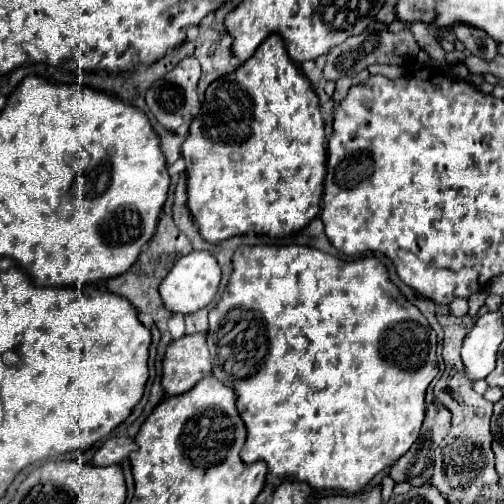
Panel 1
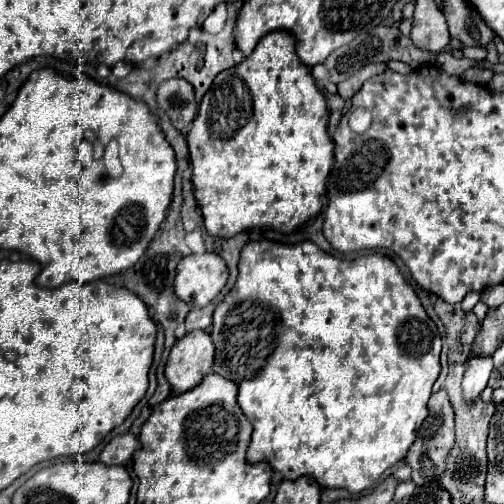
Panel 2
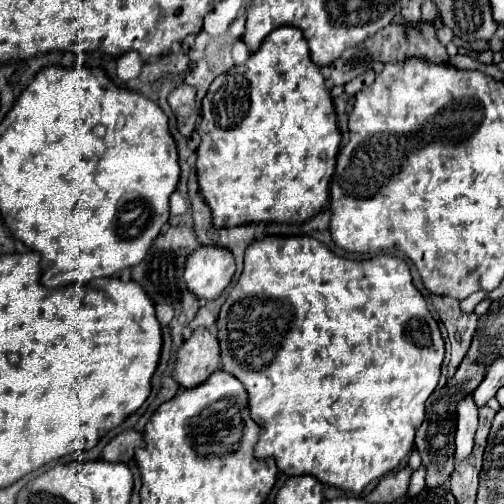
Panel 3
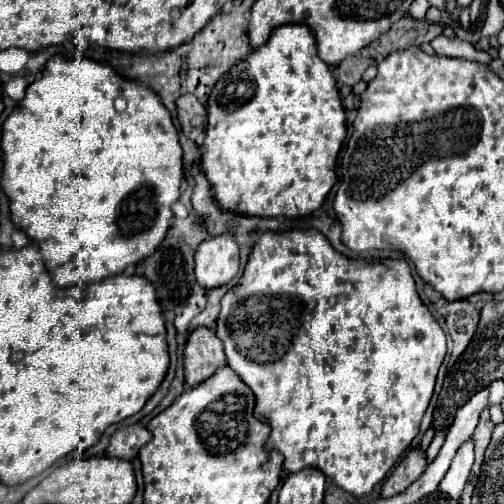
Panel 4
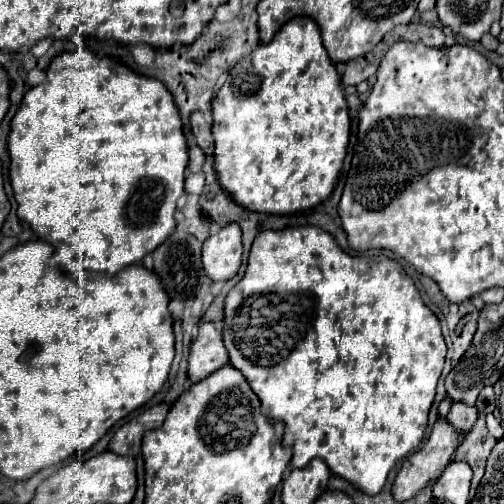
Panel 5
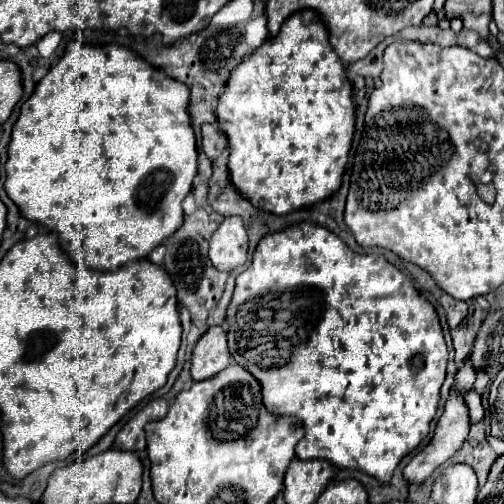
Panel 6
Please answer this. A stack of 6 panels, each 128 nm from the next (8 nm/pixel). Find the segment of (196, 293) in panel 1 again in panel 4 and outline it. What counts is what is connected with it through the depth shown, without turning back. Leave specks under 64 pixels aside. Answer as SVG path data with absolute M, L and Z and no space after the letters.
M230 232L206 238L194 254L196 282L214 290L228 284L238 274L238 244Z

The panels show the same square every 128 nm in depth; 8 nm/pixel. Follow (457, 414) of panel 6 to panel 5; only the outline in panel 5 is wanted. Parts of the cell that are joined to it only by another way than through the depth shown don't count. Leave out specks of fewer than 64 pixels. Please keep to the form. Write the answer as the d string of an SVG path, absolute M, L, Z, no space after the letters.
M446 420L436 422L430 436L428 436L428 440L402 462L402 466L400 466L398 474L396 474L396 480L392 484L392 498L398 500L398 502L410 500L424 488L424 484L428 480L436 480L454 458L456 448L452 448L452 444L456 444L456 428L452 428Z

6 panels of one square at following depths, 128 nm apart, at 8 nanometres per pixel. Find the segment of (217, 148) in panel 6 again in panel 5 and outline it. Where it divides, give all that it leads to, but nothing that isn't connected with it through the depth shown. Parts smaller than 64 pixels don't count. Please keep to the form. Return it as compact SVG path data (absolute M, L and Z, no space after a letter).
M192 112L190 130L196 136L196 144L200 148L212 148L212 122L210 116L202 112Z

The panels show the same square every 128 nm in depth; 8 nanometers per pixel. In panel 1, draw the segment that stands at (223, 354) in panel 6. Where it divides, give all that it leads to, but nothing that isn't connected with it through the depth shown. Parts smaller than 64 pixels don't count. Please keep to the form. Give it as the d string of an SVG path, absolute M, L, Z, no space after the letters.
M190 334L174 340L162 360L162 388L166 394L184 394L210 376L206 334Z

